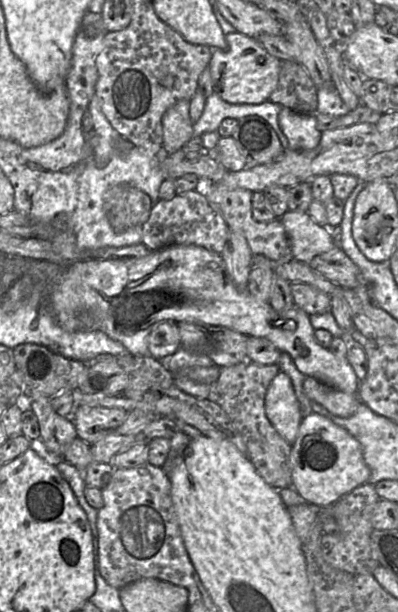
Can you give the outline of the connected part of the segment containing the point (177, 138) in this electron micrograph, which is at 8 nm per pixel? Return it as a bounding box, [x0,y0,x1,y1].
[163,100,193,155]

